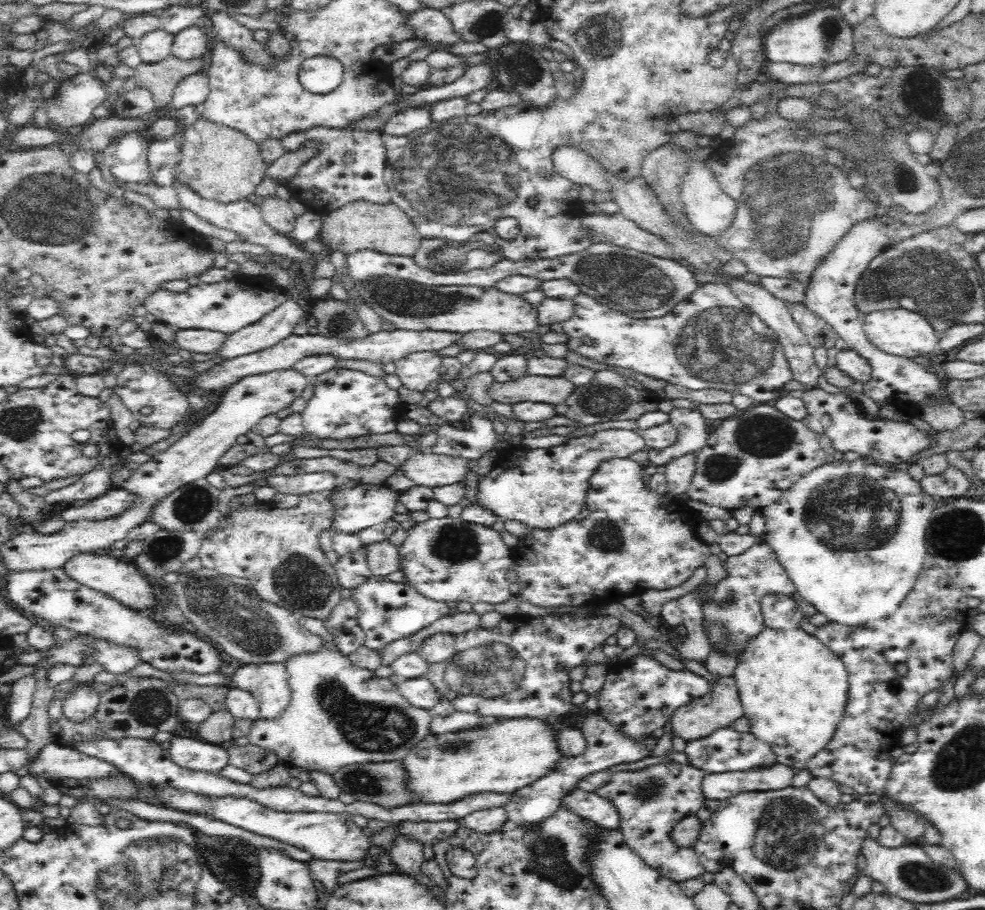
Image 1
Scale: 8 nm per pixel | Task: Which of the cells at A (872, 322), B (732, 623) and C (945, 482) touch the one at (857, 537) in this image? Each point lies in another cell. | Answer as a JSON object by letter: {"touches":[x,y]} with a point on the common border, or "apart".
{"A":"apart","B":{"touches":[780,564]},"C":{"touches":[927,493]}}

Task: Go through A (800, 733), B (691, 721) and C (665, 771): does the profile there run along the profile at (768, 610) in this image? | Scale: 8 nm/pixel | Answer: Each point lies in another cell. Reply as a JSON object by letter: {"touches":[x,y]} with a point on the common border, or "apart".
{"A":{"touches":[782,630]},"B":"apart","C":"apart"}

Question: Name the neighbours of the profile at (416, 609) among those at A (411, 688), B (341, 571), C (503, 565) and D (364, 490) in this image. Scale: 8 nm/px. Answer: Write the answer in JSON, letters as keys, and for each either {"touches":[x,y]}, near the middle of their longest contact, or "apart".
{"A":"apart","B":{"touches":[362,582]},"C":{"touches":[425,596]},"D":"apart"}

